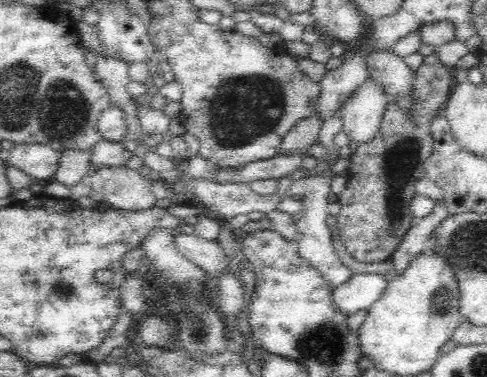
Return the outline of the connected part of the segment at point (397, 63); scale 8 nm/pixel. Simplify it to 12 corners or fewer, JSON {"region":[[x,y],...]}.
{"region":[[387,50],[368,60],[389,100],[407,108],[413,71]]}

